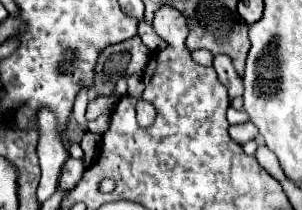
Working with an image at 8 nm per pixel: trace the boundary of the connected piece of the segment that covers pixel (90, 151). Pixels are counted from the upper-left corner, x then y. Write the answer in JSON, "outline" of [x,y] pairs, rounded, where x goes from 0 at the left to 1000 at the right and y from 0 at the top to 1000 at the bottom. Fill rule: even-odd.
{"outline":[[[285,624],[265,690],[272,690],[272,719],[278,719],[278,767],[285,786],[298,786],[318,748],[318,710],[325,710],[325,671],[331,671],[331,633],[305,633],[305,624]]]}

